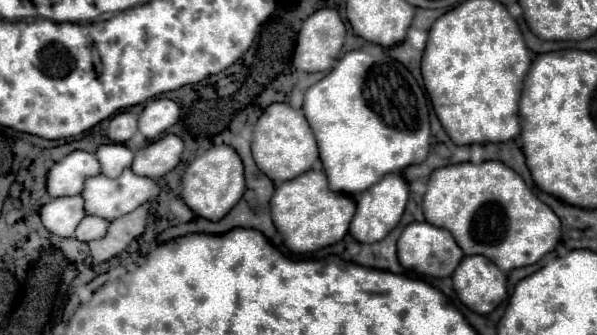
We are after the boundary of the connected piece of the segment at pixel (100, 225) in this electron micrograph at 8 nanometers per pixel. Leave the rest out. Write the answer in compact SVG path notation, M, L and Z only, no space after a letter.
M84 216L82 222L76 228L76 238L82 242L90 242L90 240L98 240L106 236L108 230L108 220L102 220L98 216Z

